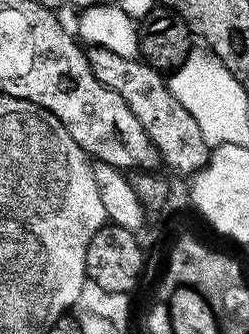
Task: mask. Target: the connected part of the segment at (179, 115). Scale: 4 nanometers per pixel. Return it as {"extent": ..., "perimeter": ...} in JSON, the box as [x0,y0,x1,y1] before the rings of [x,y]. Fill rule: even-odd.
{"extent":[86,47,212,177],"perimeter":[[[90,47],[86,51],[86,59],[98,80],[112,89],[112,93],[120,93],[120,97],[124,97],[128,109],[132,109],[136,121],[140,121],[144,133],[148,133],[152,145],[158,150],[159,160],[163,164],[167,163],[176,174],[186,175],[185,177],[192,177],[206,166],[212,148],[200,133],[196,117],[192,117],[192,113],[188,113],[188,109],[176,101],[163,72],[157,71],[141,58],[120,57],[118,53],[112,53],[103,47]]]}

